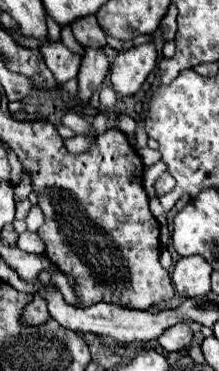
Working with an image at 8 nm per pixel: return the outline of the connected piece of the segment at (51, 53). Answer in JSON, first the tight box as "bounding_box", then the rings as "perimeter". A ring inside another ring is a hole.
{"bounding_box":[41,41,81,85],"perimeter":[[[61,41],[47,43],[41,47],[41,55],[45,59],[45,65],[51,69],[55,81],[59,85],[67,83],[69,79],[75,79],[81,65],[81,55],[69,51]]]}

